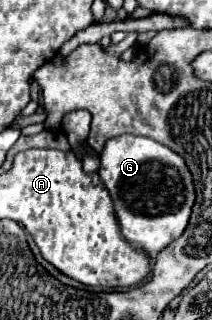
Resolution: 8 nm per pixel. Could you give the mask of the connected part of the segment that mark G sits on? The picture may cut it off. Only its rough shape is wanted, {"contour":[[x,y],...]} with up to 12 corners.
{"contour":[[144,136],[100,152],[124,238],[150,256],[188,226],[192,174]]}

